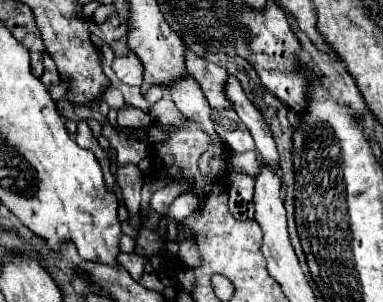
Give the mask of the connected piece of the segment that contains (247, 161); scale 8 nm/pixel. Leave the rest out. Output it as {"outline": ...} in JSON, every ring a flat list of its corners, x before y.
{"outline":[[248,151,244,153,237,153,232,162,235,168,239,169,245,175,250,176,252,179,260,172,260,161,257,157,256,151]]}

